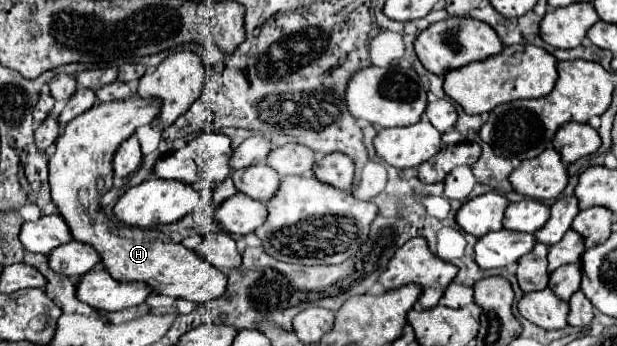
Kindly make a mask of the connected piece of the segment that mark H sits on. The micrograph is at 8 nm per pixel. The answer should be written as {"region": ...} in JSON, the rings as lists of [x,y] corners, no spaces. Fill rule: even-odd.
{"region":[[[133,95],[131,99],[125,99],[125,101],[99,103],[99,105],[91,107],[89,111],[85,111],[83,115],[69,121],[67,127],[65,127],[65,133],[59,137],[59,141],[55,145],[57,149],[55,149],[53,157],[49,159],[51,197],[53,197],[55,205],[59,207],[63,219],[67,221],[73,239],[95,247],[99,251],[101,259],[103,259],[105,269],[115,279],[121,279],[121,281],[145,281],[145,283],[151,283],[153,293],[181,297],[181,299],[189,299],[189,301],[195,301],[195,303],[207,303],[209,299],[219,297],[219,295],[225,293],[227,275],[223,271],[211,267],[211,263],[207,263],[203,257],[199,257],[197,251],[185,249],[181,243],[171,241],[161,231],[137,229],[137,227],[127,227],[127,225],[115,223],[101,211],[101,207],[97,207],[97,205],[101,205],[99,203],[101,197],[113,185],[113,163],[111,161],[113,161],[113,155],[115,155],[117,147],[125,139],[129,139],[135,133],[137,127],[149,125],[157,115],[159,115],[159,103],[155,99],[139,99],[137,95]]]}

